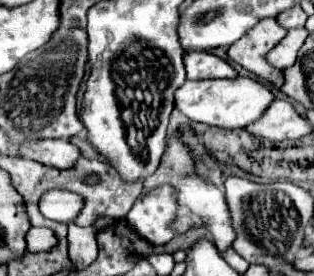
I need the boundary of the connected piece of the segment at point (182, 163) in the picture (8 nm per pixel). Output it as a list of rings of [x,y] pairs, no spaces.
[[[175,130],[171,136],[169,136],[169,142],[167,142],[167,150],[161,158],[161,166],[159,170],[155,172],[155,176],[147,178],[145,184],[143,184],[143,192],[139,194],[139,200],[145,198],[151,190],[159,188],[159,186],[171,186],[173,192],[175,192],[175,200],[179,206],[187,206],[191,210],[191,214],[195,218],[199,218],[207,230],[209,230],[209,236],[213,238],[213,242],[217,244],[219,252],[227,250],[231,244],[233,244],[233,238],[235,238],[235,232],[231,228],[231,216],[229,216],[229,210],[227,210],[227,202],[225,202],[225,196],[223,196],[223,190],[217,188],[213,182],[209,180],[203,180],[197,172],[195,172],[195,160],[193,160],[193,154],[189,150],[189,146],[181,140],[181,132]]]

